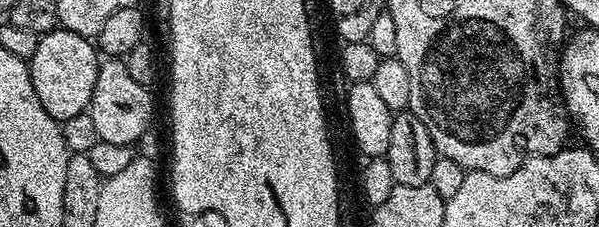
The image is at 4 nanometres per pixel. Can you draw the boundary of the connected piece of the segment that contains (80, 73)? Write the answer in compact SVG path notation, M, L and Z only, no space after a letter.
M61 27L41 34L36 55L32 55L28 64L32 87L40 103L44 103L44 111L48 111L55 121L63 123L89 110L100 64L99 50L91 38L81 37Z

